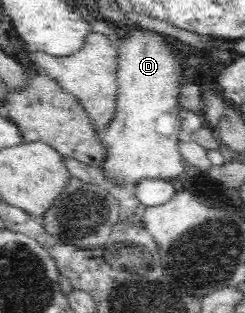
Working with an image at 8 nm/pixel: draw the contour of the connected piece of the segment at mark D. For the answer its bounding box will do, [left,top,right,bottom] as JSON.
[95,32,185,190]

